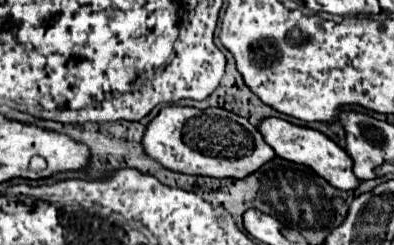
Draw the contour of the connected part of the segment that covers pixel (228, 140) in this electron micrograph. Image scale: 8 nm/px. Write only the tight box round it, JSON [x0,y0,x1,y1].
[141,104,275,178]

